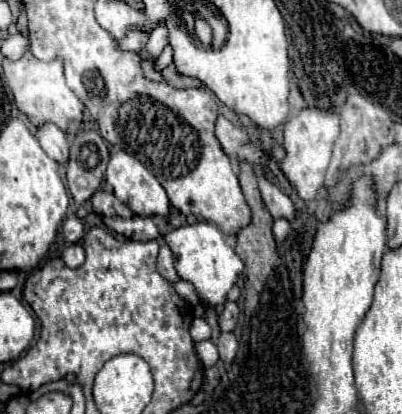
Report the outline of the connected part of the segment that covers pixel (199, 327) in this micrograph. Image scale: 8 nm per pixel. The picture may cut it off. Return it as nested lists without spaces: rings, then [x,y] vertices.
[[[195,318],[195,320],[193,320],[193,324],[191,324],[191,338],[193,338],[195,342],[199,342],[199,340],[209,340],[209,338],[211,338],[211,328],[209,328],[209,324],[205,322],[205,318]]]

